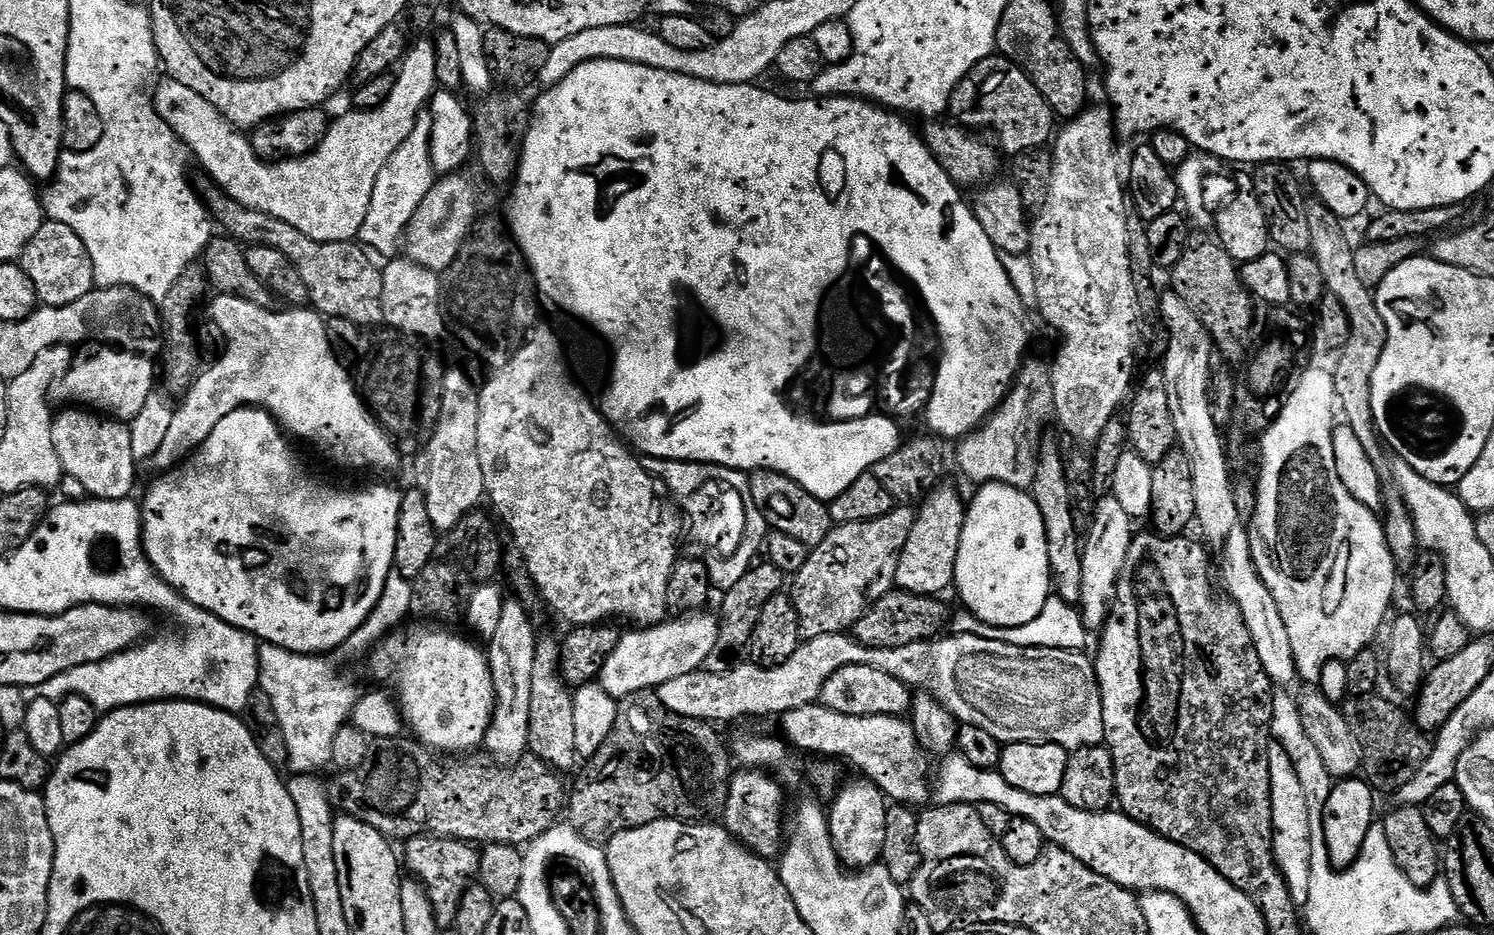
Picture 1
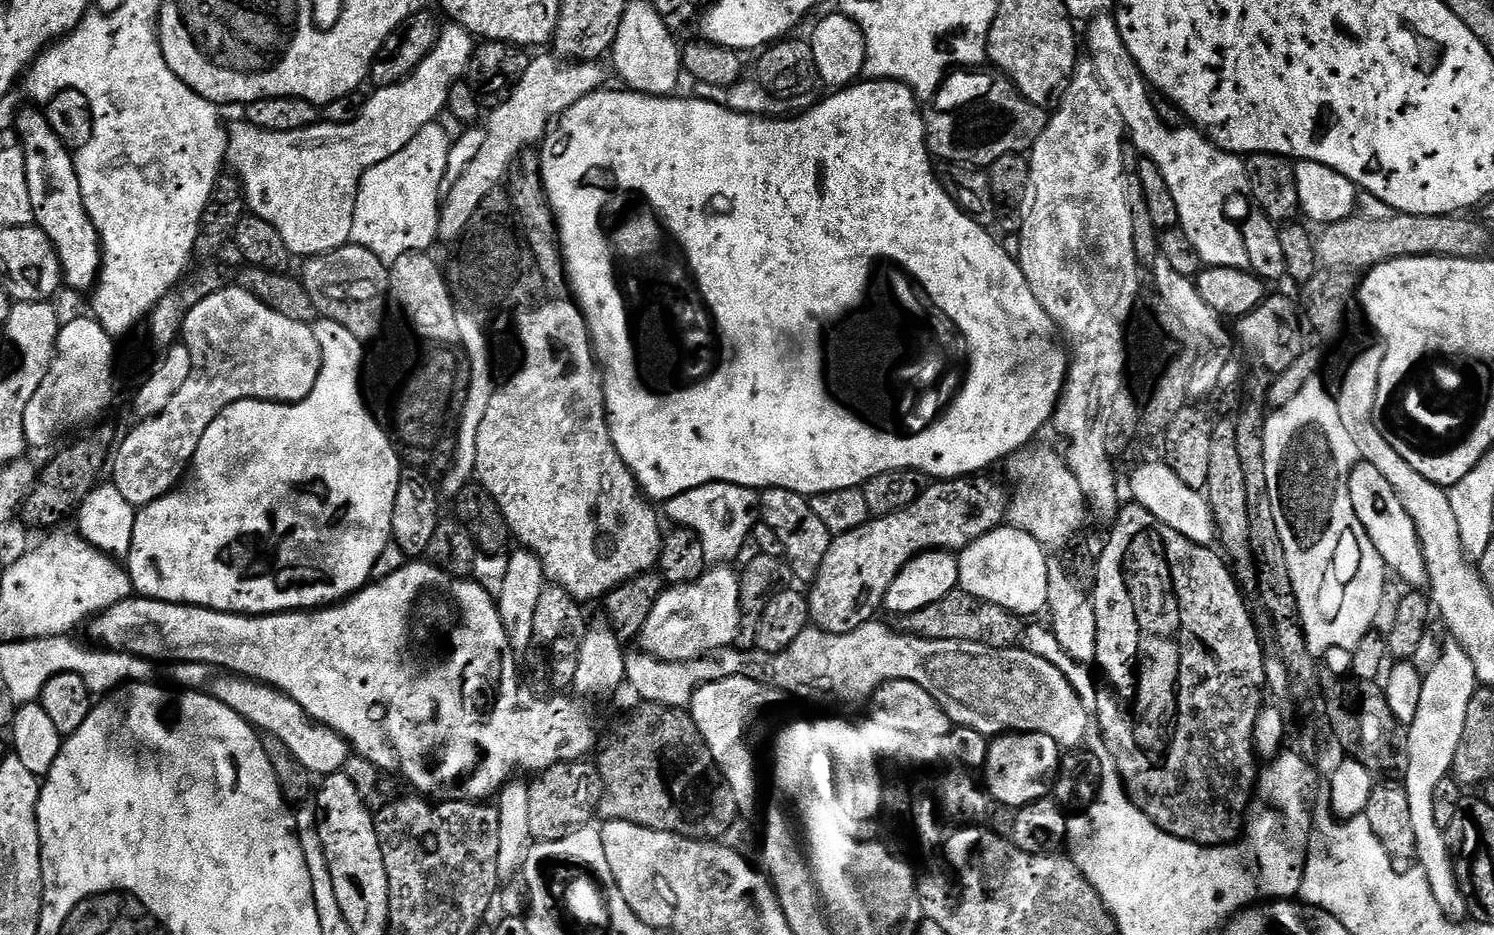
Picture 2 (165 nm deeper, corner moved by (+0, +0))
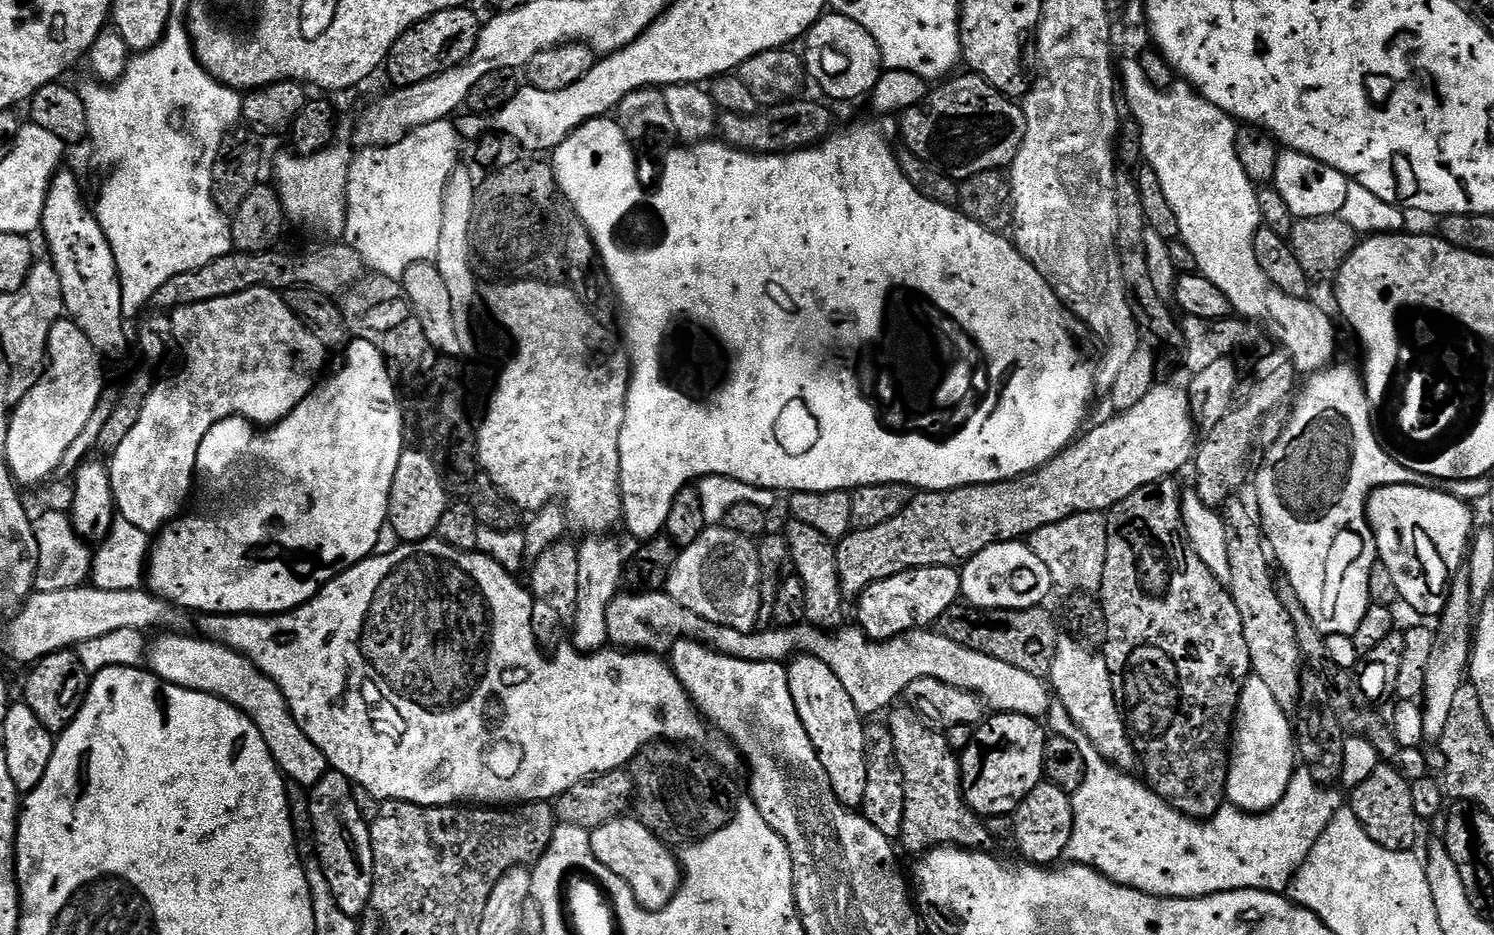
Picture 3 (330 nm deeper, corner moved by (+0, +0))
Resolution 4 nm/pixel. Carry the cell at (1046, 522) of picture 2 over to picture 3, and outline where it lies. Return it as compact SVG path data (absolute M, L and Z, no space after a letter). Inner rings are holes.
M1083 512L1062 522L1042 526L1042 530L1027 537L1026 543L1031 552L1038 554L1038 559L1046 565L1046 570L1050 570L1050 578L1057 593L1099 593L1102 574L1106 570L1108 549L1108 521L1105 513Z

